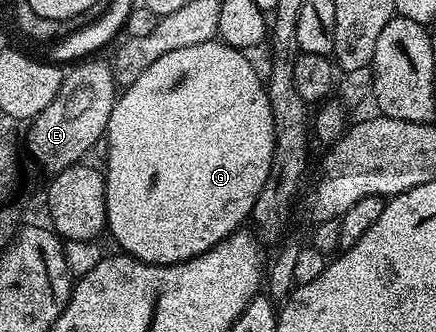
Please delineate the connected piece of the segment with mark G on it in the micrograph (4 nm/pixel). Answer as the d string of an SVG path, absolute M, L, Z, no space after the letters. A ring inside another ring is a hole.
M212 41L201 45L189 45L189 49L173 49L165 57L157 57L133 85L122 88L116 98L115 108L107 122L105 144L107 143L107 171L105 170L105 205L107 206L106 230L111 231L120 252L132 255L146 263L180 263L197 257L222 239L227 239L234 231L240 230L248 222L253 205L269 177L275 148L275 126L273 109L269 105L265 79L255 72L255 67L246 59L244 52L222 41Z

